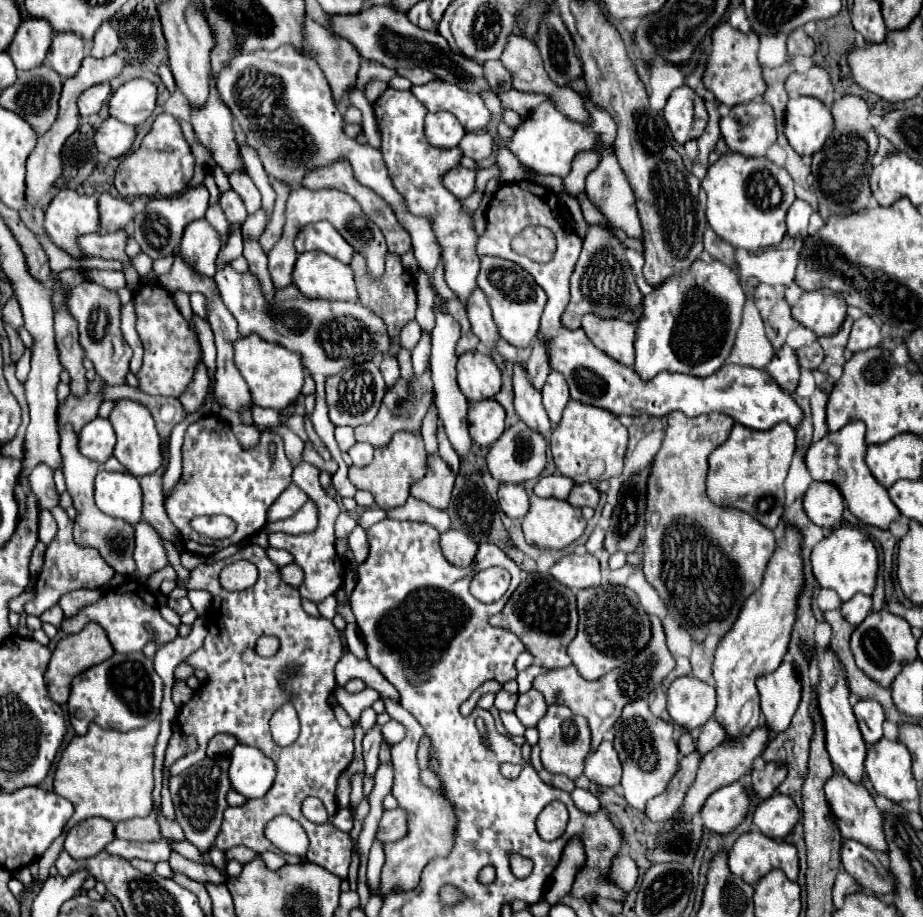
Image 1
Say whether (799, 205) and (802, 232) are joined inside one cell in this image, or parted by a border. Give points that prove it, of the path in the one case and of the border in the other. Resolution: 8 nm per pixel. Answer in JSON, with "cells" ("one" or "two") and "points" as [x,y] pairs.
{"cells":"one","points":[[801,219]]}

